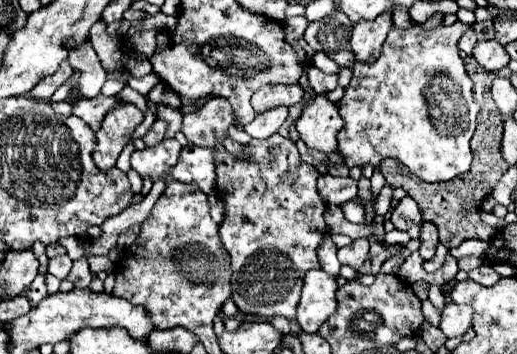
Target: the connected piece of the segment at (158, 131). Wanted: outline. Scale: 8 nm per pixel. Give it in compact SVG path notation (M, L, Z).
M157 119L153 123L153 127L149 129L149 133L143 137L145 145L159 145L163 141L163 137L165 137L165 131L167 131L167 123L161 121L161 119Z

